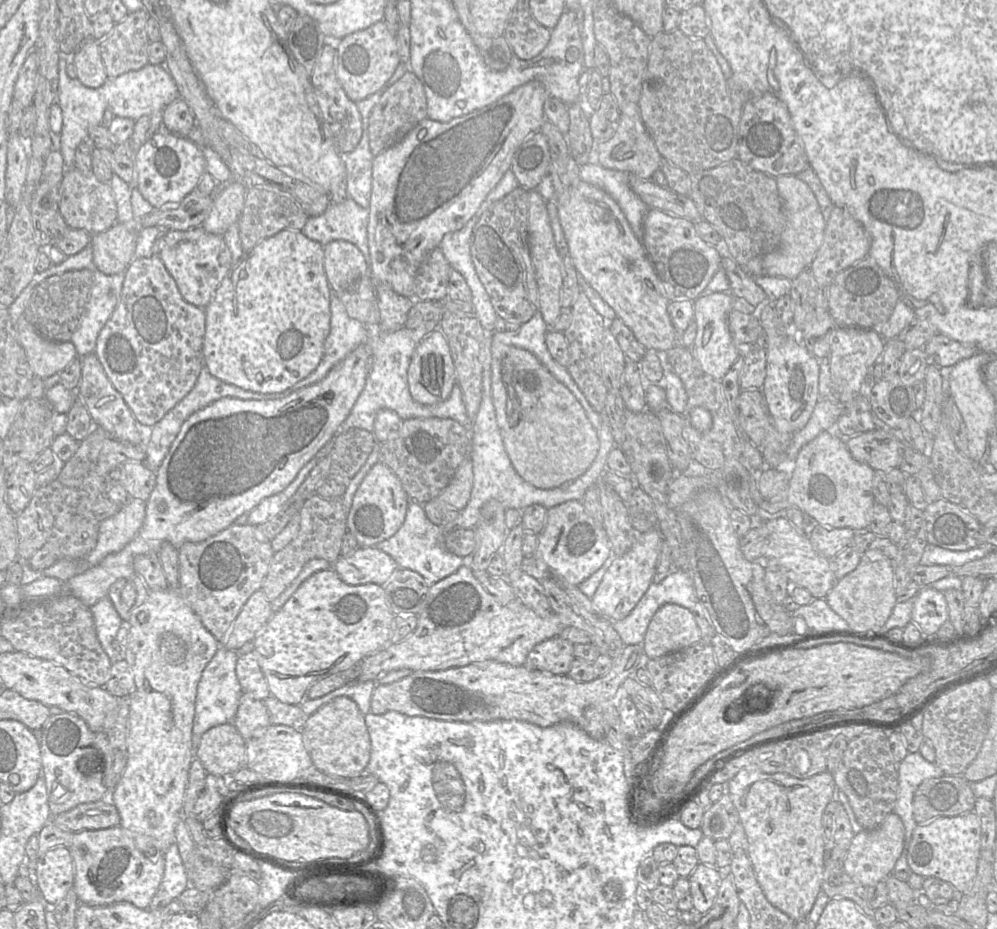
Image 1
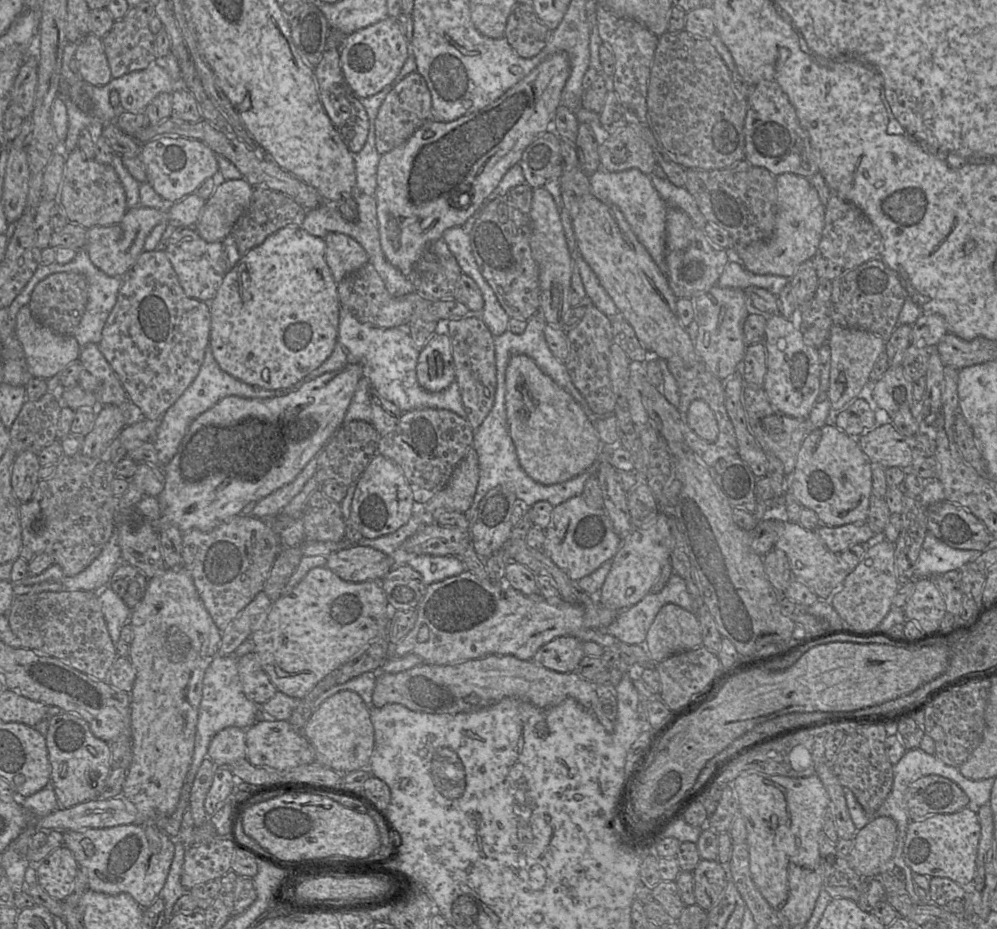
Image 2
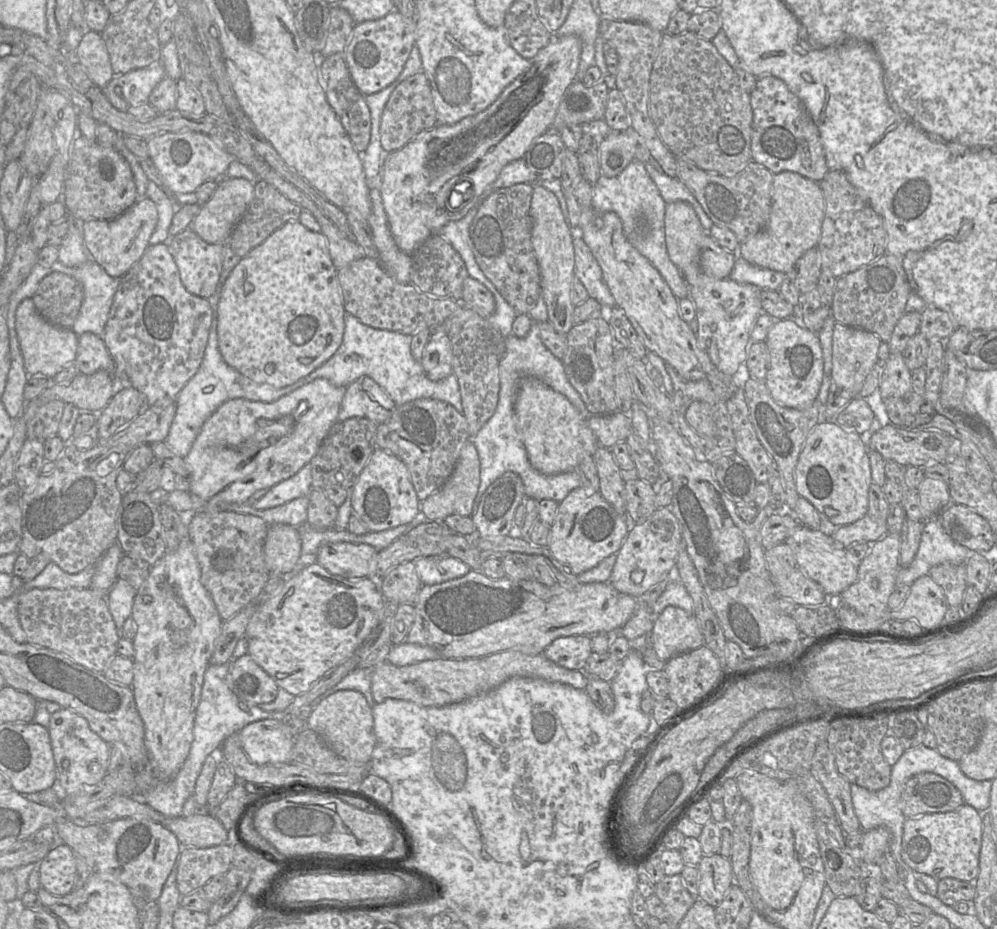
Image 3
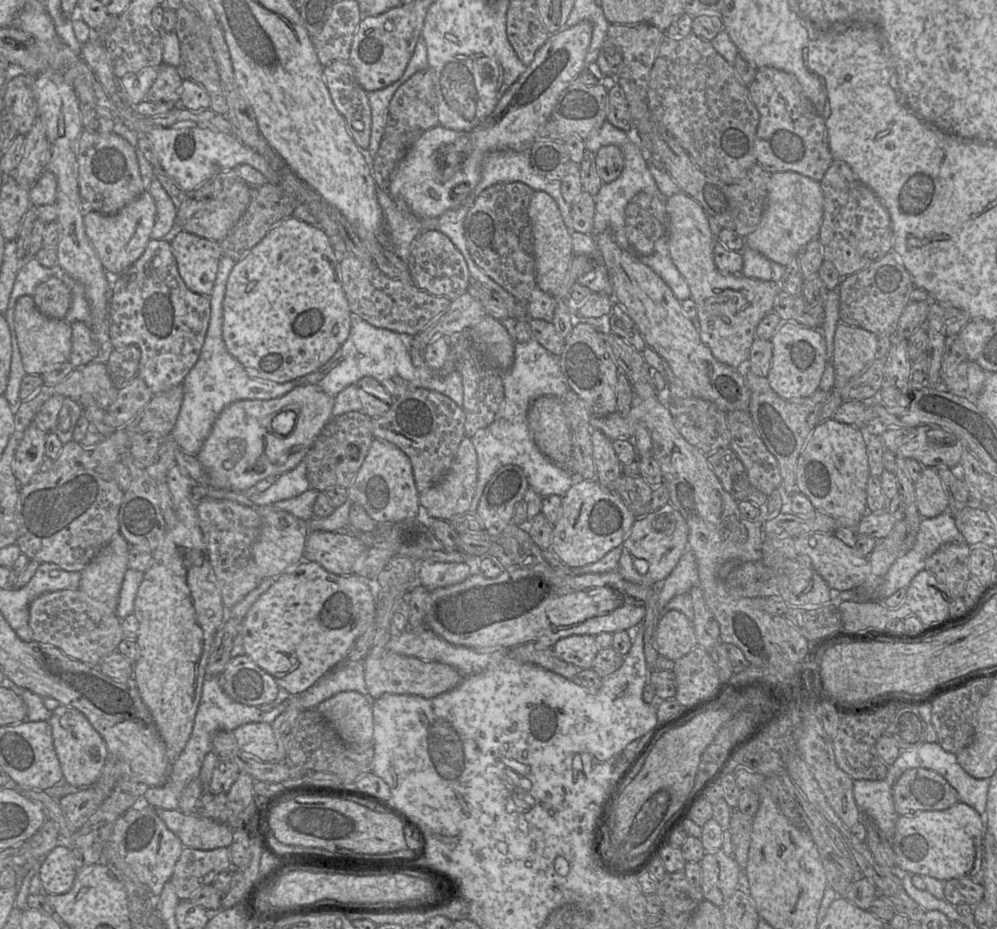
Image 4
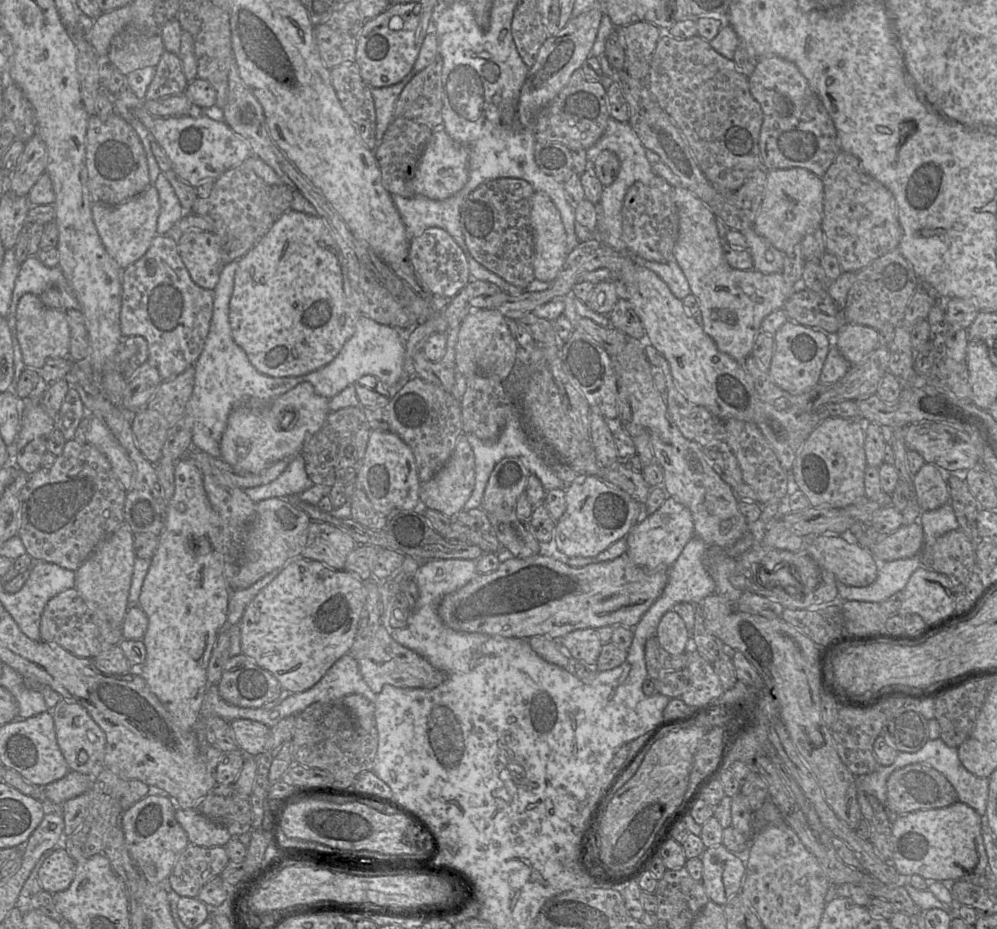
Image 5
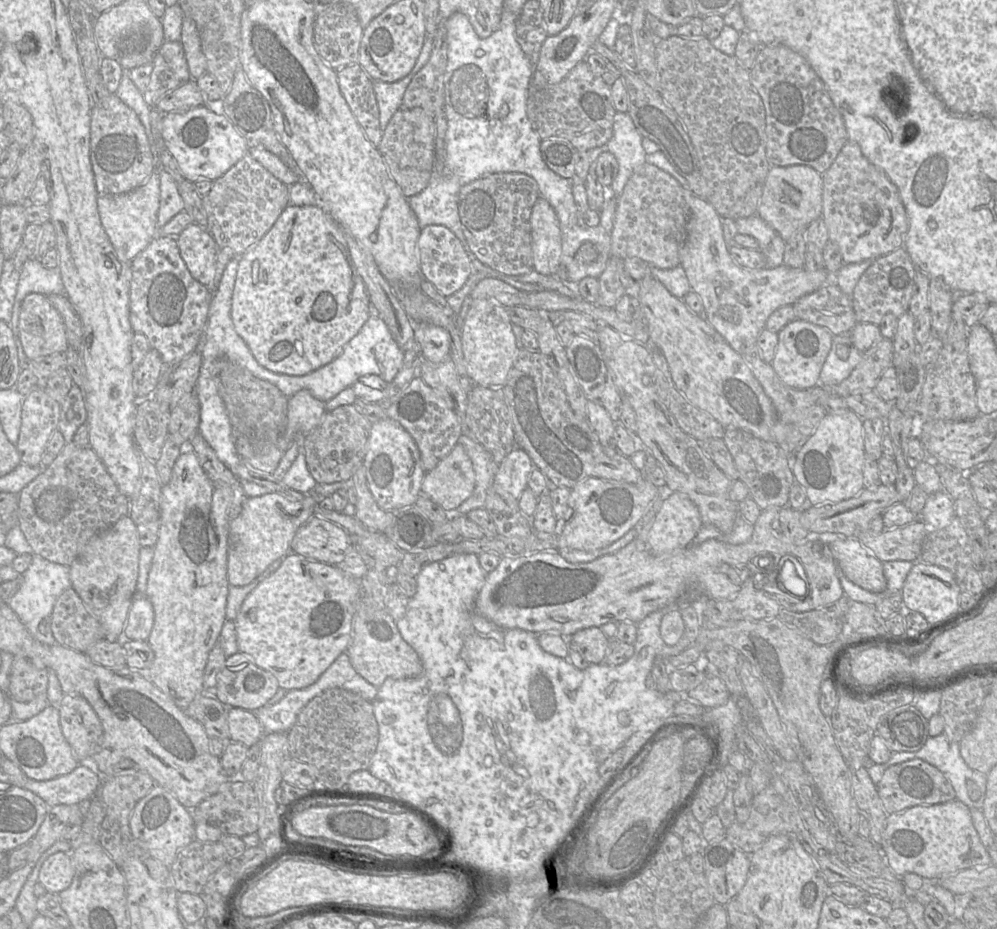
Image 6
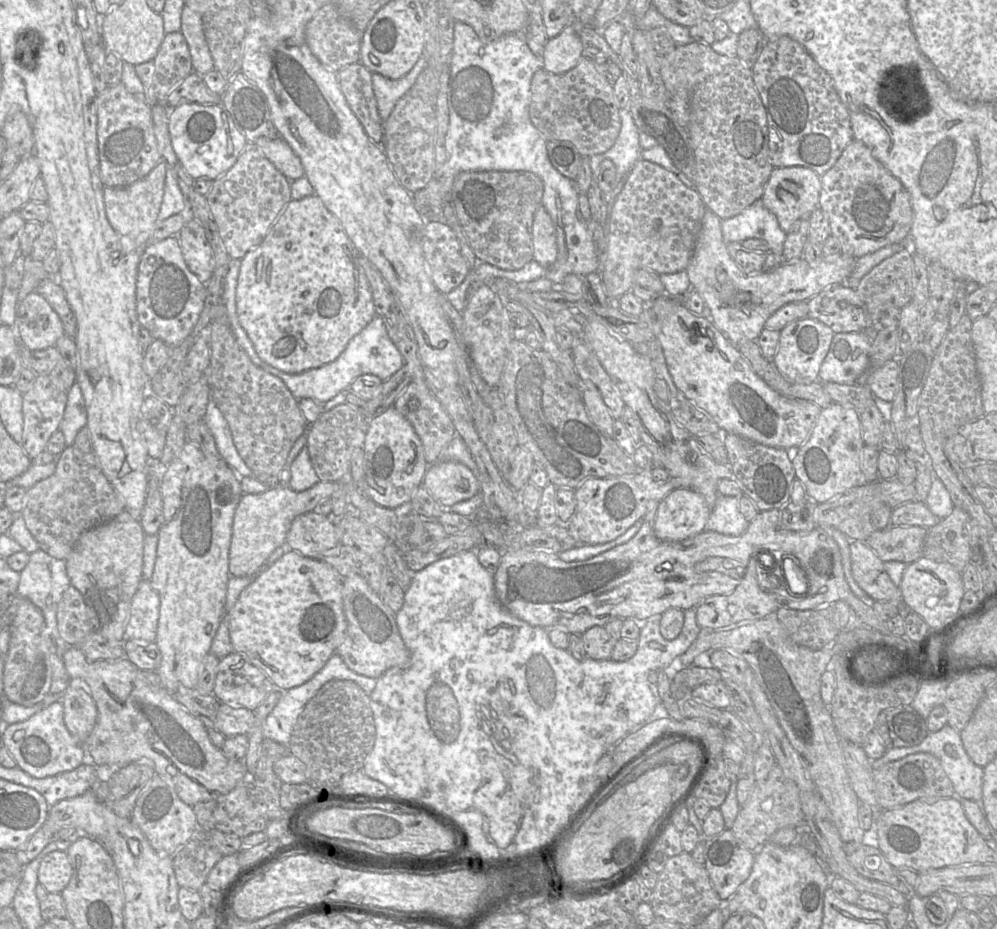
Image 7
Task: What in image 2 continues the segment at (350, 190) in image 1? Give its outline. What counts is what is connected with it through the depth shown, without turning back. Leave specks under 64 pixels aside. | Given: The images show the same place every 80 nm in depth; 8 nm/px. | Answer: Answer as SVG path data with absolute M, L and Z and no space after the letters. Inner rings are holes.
M369 124L366 143L363 149L354 155L356 193L374 196L377 186L377 168L380 156L375 145L373 124Z

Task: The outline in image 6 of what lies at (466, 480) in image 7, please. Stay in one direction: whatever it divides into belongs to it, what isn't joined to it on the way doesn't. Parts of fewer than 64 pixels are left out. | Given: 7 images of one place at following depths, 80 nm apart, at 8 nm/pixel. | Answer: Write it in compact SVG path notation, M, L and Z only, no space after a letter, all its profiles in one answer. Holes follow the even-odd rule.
M457 443L435 468L424 475L421 493L446 512L456 510L473 493L475 472L462 444Z

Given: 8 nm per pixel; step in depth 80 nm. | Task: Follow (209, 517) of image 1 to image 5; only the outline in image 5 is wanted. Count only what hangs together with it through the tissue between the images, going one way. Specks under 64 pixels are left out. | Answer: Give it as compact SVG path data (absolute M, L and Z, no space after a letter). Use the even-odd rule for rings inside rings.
M302 382L288 392L272 400L249 400L232 409L228 416L227 425L220 442L220 458L239 471L252 474L261 474L275 462L283 459L292 459L301 455L304 443L311 435L315 434L324 424L328 413L329 399L316 393L313 385ZM284 412L293 412L292 425L285 429L281 427L281 418Z

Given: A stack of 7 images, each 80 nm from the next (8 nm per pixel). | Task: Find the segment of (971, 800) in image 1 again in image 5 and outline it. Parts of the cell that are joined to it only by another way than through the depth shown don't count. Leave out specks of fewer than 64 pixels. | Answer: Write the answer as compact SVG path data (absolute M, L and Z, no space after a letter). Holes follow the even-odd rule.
M914 763L892 772L887 779L886 809L898 816L922 809L946 807L958 801L957 793L946 777L933 767Z

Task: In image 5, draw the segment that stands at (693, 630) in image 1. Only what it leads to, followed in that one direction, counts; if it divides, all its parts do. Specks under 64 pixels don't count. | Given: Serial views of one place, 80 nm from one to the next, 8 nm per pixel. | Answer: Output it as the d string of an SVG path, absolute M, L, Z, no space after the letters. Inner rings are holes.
M672 609L661 618L656 637L661 648L671 655L683 654L691 647L691 635L685 623Z

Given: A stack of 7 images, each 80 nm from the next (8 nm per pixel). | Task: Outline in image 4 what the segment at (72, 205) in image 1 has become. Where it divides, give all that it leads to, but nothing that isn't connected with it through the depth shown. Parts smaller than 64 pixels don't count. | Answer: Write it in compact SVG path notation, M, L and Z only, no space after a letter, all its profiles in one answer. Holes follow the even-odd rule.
M83 130L77 147L78 184L83 212L95 211L104 215L119 212L144 193L136 149L115 134L100 134Z

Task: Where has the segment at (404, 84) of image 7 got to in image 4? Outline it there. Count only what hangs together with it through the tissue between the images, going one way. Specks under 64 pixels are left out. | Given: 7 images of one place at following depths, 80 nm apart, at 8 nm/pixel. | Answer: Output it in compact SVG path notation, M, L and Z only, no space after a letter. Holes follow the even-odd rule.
M399 79L386 88L367 92L372 117L371 138L368 150L374 149L374 144L377 144L378 152L383 135L385 133L389 104L400 86L401 82Z

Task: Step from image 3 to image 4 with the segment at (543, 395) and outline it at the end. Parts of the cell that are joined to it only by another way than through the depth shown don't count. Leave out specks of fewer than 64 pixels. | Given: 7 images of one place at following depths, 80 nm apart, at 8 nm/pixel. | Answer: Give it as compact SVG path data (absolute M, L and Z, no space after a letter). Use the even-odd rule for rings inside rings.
M542 396L532 402L527 420L540 452L555 464L565 464L572 454L572 435L563 411L563 402Z

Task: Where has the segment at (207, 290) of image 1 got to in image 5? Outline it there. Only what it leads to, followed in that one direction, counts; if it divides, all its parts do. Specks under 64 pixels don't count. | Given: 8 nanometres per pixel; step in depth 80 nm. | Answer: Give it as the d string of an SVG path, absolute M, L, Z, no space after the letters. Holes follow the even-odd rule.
M190 230L180 235L177 250L193 282L213 291L222 268L220 238L213 232Z

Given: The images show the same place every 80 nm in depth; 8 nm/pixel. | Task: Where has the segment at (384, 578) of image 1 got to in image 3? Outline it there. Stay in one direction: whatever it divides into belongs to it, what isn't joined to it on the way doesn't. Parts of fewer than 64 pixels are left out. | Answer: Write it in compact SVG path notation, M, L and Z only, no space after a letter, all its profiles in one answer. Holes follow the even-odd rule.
M349 542L326 543L317 554L317 563L333 575L345 579L361 579L369 576L370 563L378 551L371 545Z

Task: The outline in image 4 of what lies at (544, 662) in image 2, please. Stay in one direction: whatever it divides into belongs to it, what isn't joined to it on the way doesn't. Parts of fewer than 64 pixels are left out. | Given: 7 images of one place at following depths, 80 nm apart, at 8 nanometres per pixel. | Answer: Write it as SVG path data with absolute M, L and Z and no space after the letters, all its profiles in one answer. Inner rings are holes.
M571 635L558 640L552 647L554 655L578 669L592 667L599 649L591 635Z

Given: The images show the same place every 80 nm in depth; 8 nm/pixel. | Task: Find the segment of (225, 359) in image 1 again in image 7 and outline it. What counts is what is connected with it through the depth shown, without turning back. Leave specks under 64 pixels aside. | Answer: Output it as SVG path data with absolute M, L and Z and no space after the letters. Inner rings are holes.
M316 194L299 200L291 199L260 245L248 251L241 259L236 288L236 314L257 355L272 367L290 374L318 368L334 361L344 351L349 341L366 327L376 315L369 282L358 262L358 251L346 234L339 219L325 207Z

